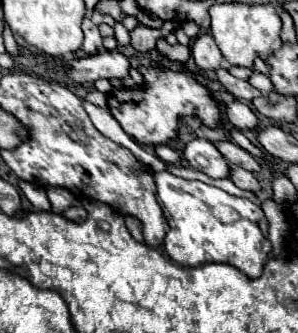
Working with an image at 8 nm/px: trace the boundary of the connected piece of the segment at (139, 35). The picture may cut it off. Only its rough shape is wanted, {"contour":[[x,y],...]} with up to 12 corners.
{"contour":[[165,21],[157,29],[135,27],[131,45],[137,51],[155,49],[157,41],[179,27]]}

